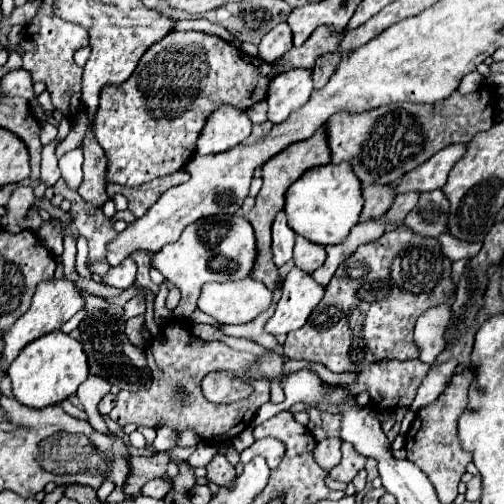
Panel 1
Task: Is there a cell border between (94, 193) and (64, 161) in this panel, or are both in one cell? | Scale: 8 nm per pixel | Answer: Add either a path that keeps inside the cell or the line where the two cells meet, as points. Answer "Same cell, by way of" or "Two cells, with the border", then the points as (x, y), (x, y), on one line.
Two cells, with the border (76, 190), (83, 179), (82, 165), (84, 162), (84, 156), (81, 147)

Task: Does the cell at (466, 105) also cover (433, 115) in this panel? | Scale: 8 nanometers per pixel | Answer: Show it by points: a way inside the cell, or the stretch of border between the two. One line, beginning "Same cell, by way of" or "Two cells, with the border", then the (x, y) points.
Same cell, by way of (452, 112)

